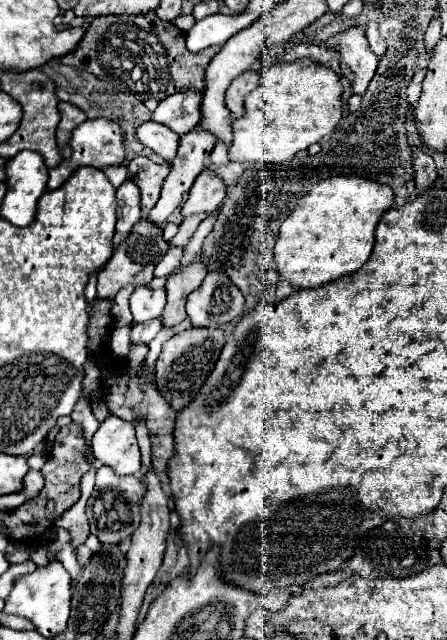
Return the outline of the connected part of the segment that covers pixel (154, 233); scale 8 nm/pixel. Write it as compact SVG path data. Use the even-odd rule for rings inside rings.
M141 218L133 226L133 232L127 236L127 240L123 240L115 248L115 254L109 260L109 264L97 274L97 298L115 298L115 294L127 284L133 284L133 286L149 284L155 278L153 276L155 266L161 262L167 248L169 246L163 240L163 228L157 224L149 224L149 220Z

